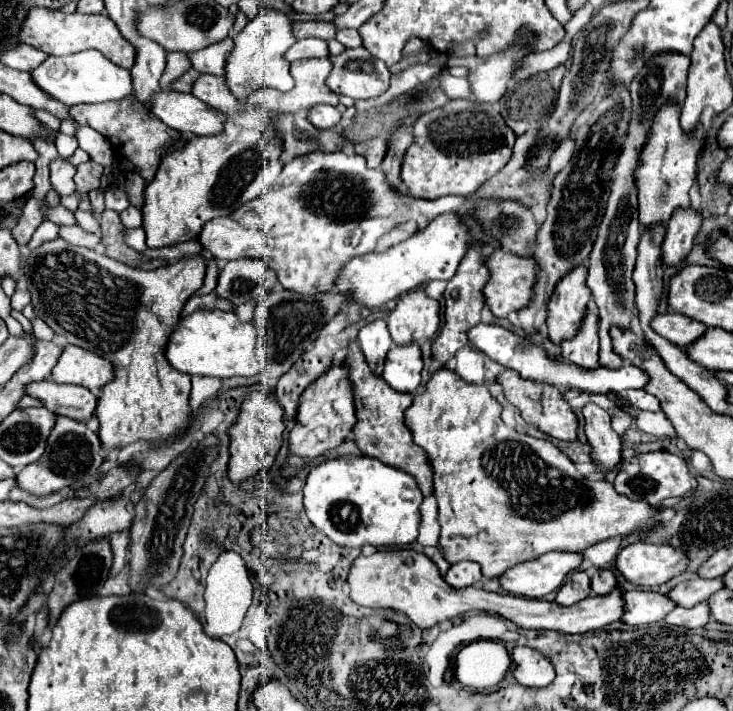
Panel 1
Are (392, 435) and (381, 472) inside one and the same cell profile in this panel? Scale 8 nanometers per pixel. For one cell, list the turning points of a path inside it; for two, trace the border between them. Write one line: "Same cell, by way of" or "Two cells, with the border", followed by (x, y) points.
Two cells, with the border (363, 455), (376, 457), (383, 463), (388, 463), (407, 471), (417, 481), (417, 485), (421, 489), (424, 498)

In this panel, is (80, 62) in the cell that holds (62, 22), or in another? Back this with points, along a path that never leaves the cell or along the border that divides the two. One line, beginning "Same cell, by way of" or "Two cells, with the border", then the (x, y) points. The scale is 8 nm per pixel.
Two cells, with the border (48, 56), (67, 56), (86, 51), (87, 49), (96, 49), (109, 59), (111, 63), (130, 70)

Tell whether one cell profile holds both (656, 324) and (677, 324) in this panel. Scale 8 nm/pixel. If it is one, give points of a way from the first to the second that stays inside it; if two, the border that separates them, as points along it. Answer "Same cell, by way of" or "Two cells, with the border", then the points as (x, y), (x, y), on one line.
Same cell, by way of (667, 317)

